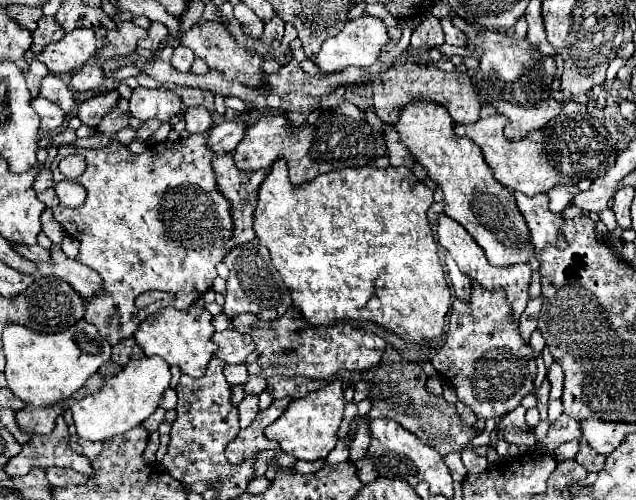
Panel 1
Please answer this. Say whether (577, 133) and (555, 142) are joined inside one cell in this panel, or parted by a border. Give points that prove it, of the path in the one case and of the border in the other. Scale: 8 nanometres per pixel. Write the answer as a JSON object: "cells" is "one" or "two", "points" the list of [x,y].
{"cells":"one","points":[[566,135]]}

